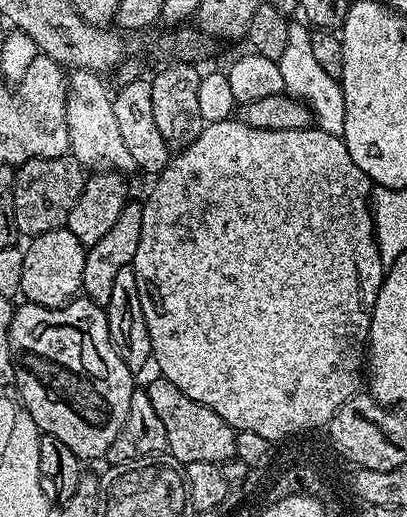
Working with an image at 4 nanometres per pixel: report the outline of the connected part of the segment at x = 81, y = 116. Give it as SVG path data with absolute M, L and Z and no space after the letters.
M77 68L67 77L68 97L66 98L66 130L68 151L85 170L107 170L121 174L137 171L134 157L126 147L118 122L114 118L113 93L103 84L101 77L85 68Z

